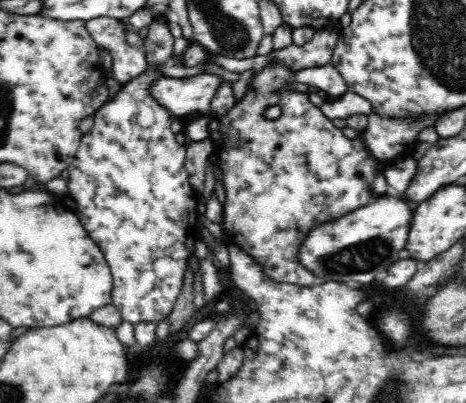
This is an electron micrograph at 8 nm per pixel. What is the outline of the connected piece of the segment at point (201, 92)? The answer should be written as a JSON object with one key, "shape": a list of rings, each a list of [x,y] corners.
{"shape":[[[210,73],[188,78],[160,76],[149,90],[153,99],[171,115],[184,119],[193,112],[209,116],[210,103],[222,84],[222,78]]]}

